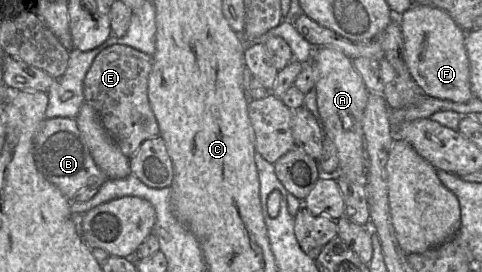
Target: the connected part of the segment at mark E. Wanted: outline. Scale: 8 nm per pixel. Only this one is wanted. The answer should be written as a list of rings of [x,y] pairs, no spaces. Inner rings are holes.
[[[111,45],[95,57],[84,79],[85,102],[95,109],[106,131],[128,158],[143,141],[159,135],[159,125],[148,100],[152,63],[148,54],[125,45]]]

